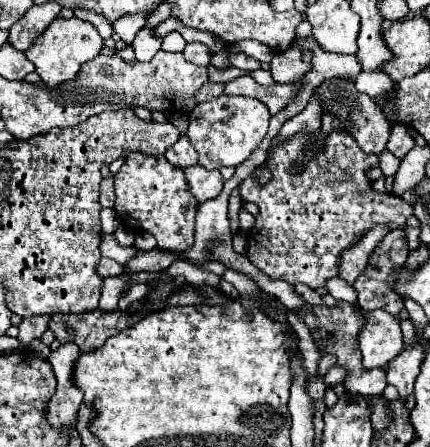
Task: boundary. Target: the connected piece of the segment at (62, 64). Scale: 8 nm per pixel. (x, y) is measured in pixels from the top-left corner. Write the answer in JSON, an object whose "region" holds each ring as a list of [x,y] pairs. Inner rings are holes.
{"region":[[[56,18],[42,36],[38,36],[38,40],[34,42],[34,46],[30,50],[26,50],[26,58],[36,66],[36,74],[42,78],[44,84],[48,84],[50,88],[76,78],[80,66],[88,60],[92,60],[94,56],[100,54],[104,46],[104,40],[100,38],[98,30],[78,18]]]}

